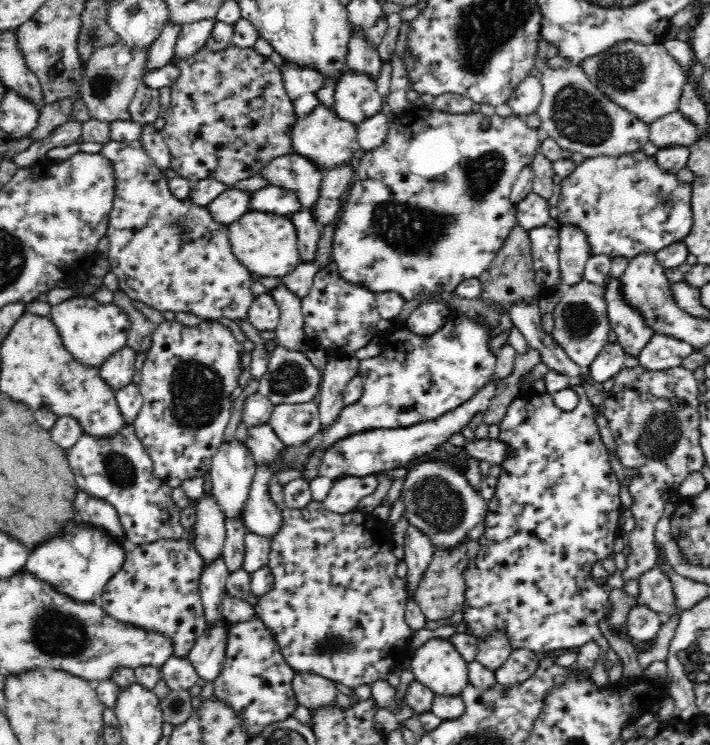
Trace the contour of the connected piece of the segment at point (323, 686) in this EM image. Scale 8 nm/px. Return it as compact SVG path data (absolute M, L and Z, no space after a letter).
M296 673L293 690L299 704L308 708L311 715L320 708L334 708L338 702L336 684L313 673Z

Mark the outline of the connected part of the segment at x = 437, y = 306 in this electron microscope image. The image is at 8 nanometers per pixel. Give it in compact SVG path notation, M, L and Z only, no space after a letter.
M424 303L406 319L405 328L418 336L432 336L451 318L451 311L442 303Z

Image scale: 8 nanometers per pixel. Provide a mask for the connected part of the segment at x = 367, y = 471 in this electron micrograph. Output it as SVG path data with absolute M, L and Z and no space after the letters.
M498 380L494 385L485 385L480 392L476 393L476 396L472 396L472 400L469 400L467 404L456 408L456 411L448 412L436 420L430 422L422 422L420 424L413 424L412 426L406 428L389 428L389 429L376 429L376 430L367 430L355 432L352 434L347 434L338 440L335 440L327 449L322 457L322 462L318 468L318 473L316 478L312 479L312 482L309 482L309 487L311 490L312 500L323 502L323 500L328 496L332 485L337 480L342 480L347 477L363 477L376 475L383 470L390 470L393 468L404 467L414 458L420 458L424 454L434 450L441 442L446 441L448 436L454 434L454 432L460 432L460 428L467 424L472 418L472 415L475 415L478 412L485 413L488 410L488 406L494 395L497 394L495 391L496 385L499 383Z

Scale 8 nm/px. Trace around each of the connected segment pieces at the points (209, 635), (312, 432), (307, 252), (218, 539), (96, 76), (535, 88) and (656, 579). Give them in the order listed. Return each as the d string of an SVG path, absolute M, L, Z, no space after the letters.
M226 625L208 628L187 657L196 675L207 683L212 683L222 673L226 636Z
M316 401L276 406L269 425L286 447L304 447L322 430Z
M308 209L298 210L298 212L294 212L288 217L296 229L298 252L301 259L304 262L311 263L317 247L320 228L313 221L311 212Z
M205 495L199 499L195 527L194 548L201 556L204 566L214 564L223 558L226 538L226 523L213 496Z
M114 44L98 48L92 54L90 62L83 72L83 81L80 86L80 98L86 105L89 118L102 123L112 123L120 120L134 98L138 87L145 86L142 78L144 63L147 59L148 48L135 50L123 44Z
M527 76L521 80L514 92L505 102L515 115L536 112L543 97L542 81L536 76Z
M658 567L642 574L639 585L639 602L646 604L663 622L672 621L681 616L676 602L676 591L668 576Z

